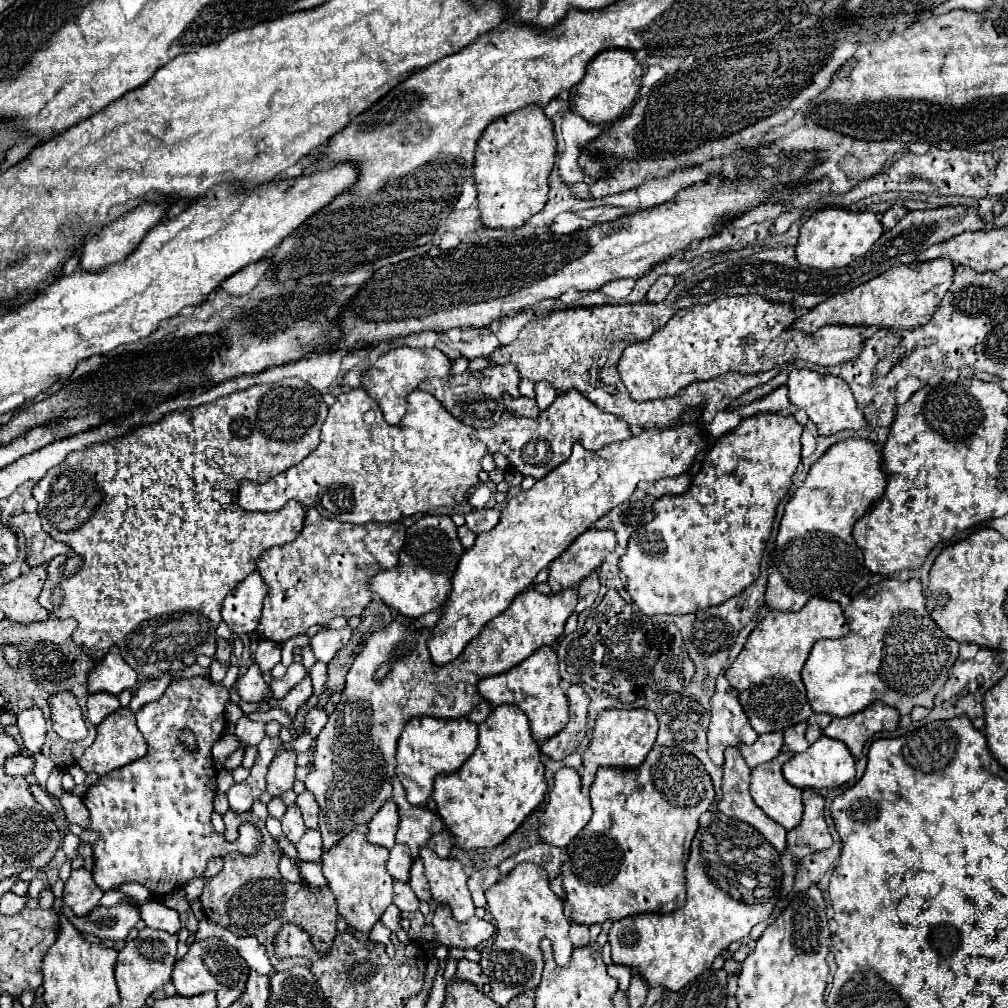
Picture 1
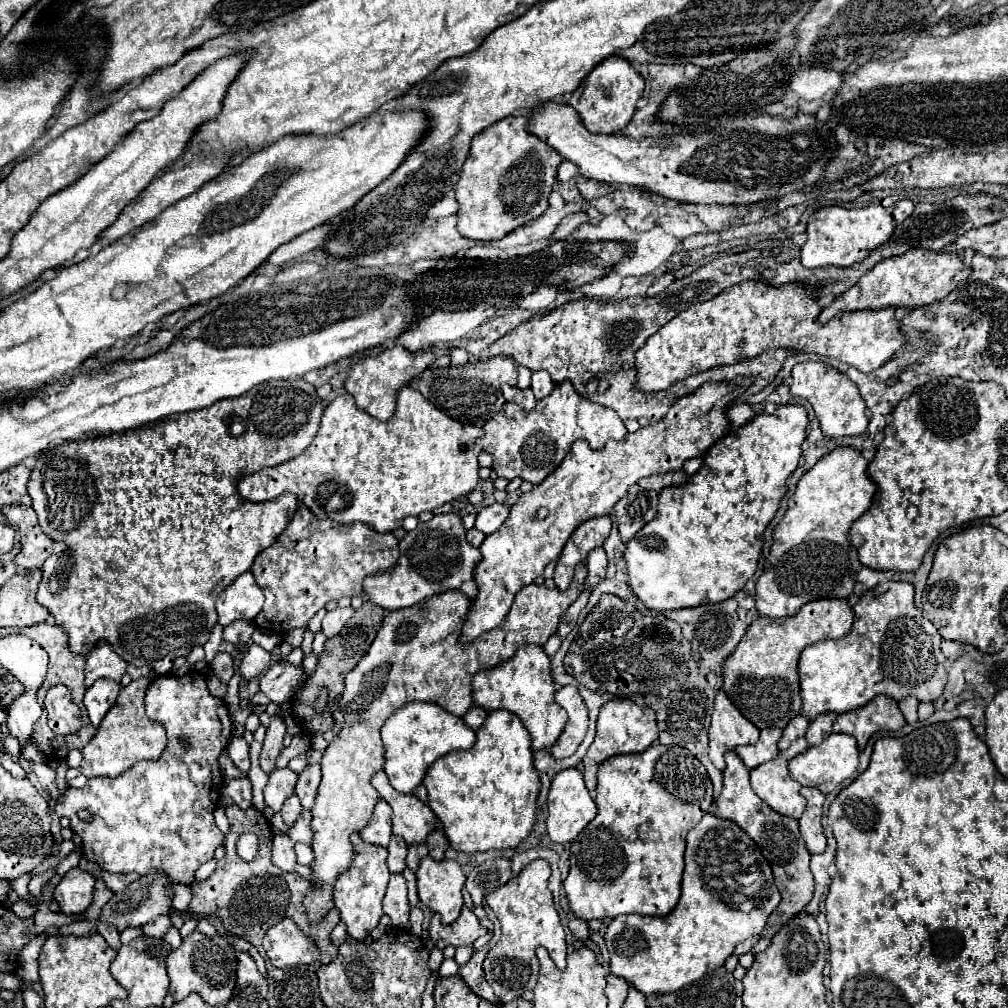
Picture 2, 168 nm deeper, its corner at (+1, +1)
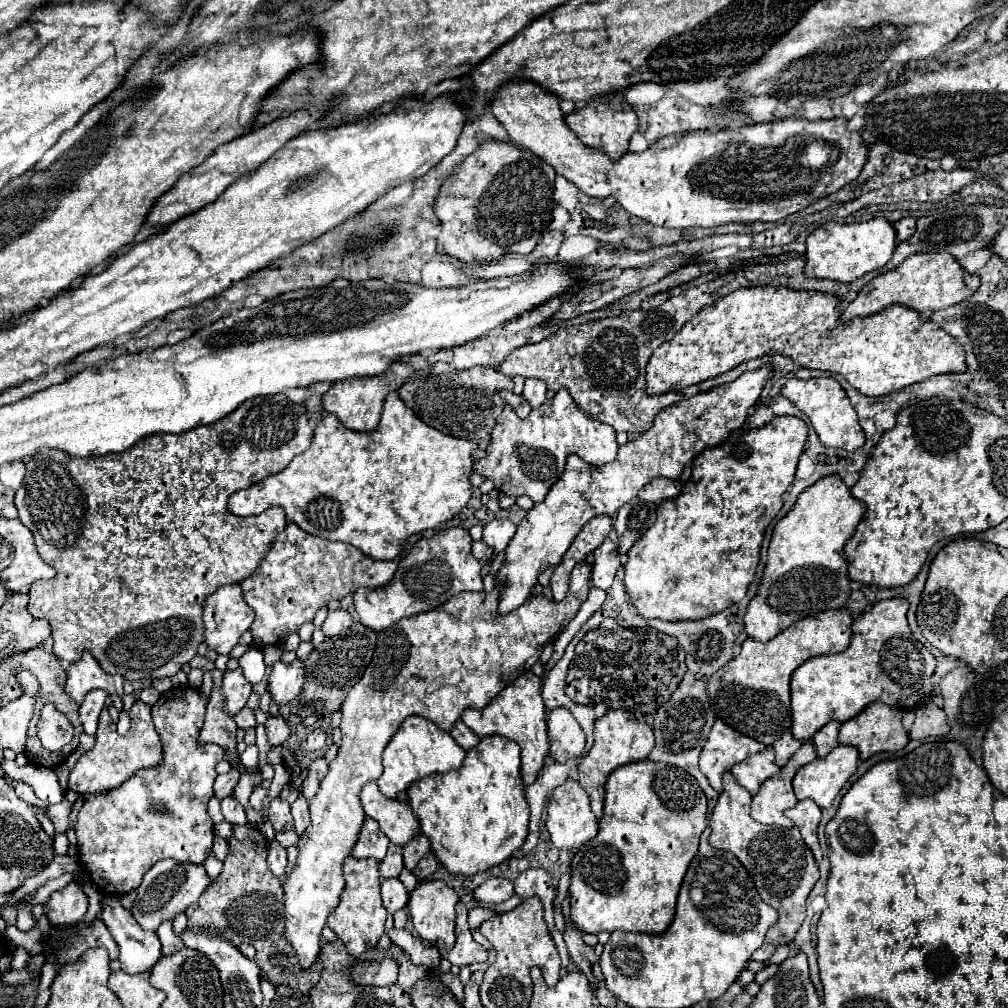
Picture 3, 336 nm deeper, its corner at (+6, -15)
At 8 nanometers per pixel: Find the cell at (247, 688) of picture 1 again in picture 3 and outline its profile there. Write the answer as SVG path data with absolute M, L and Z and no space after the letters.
M298 658L292 664L276 662L272 668L272 674L268 678L268 690L272 694L272 700L278 704L286 704L294 700L304 684L304 662Z

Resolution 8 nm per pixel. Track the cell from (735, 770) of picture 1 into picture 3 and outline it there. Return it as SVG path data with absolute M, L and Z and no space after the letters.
M730 772L724 774L724 790L718 796L718 802L712 810L710 816L710 844L718 850L724 852L732 852L740 864L750 872L750 878L754 880L754 886L758 890L758 894L762 896L762 900L766 904L770 904L776 912L778 912L778 920L776 924L768 930L766 940L762 944L762 948L758 948L752 956L752 960L764 962L768 960L776 946L780 944L790 944L794 940L794 934L798 932L798 928L804 922L806 916L806 898L810 894L810 890L814 888L814 884L820 878L818 872L818 864L810 852L810 848L806 848L798 828L778 828L778 826L766 826L756 822L750 816L750 802L752 796L750 792L746 792L746 788L742 788L734 776Z

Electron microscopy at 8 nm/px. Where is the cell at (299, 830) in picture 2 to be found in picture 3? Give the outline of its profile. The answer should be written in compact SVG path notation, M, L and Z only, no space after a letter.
M298 796L292 802L292 816L294 816L294 824L296 824L296 832L304 834L304 830L310 824L310 814L308 814L308 802L304 796Z

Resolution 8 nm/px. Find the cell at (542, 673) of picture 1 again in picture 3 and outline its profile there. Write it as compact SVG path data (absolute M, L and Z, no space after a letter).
M526 672L516 682L506 686L486 708L482 708L482 710L468 708L462 714L462 722L476 736L482 738L482 736L490 736L490 734L500 734L504 738L514 740L520 746L520 750L522 750L522 770L520 772L522 772L522 782L526 786L538 778L538 772L546 764L548 748L550 748L548 728L546 728L546 710L544 710L544 700L540 696L540 686L542 686L542 680L536 674Z

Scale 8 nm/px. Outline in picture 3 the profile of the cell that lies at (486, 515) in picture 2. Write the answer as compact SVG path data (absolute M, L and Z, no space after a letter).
M494 518L492 522L488 522L484 526L484 542L494 550L494 552L504 552L504 548L508 546L508 542L512 540L514 536L514 530L516 526L510 522L510 520L500 520L500 518Z

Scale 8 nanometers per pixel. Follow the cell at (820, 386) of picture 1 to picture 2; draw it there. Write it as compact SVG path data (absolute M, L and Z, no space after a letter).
M801 362L791 370L791 394L805 398L821 424L821 430L827 438L855 436L867 430L867 406L857 390L857 386L839 370L823 362Z

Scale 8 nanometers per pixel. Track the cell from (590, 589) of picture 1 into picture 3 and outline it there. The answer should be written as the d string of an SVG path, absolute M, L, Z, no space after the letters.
M606 538L604 544L600 544L594 550L594 570L592 570L592 586L598 586L602 590L608 590L614 582L614 576L618 568L622 566L616 544Z

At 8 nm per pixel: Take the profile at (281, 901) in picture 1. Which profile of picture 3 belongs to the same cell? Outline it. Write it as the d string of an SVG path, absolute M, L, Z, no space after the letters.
M250 824L234 826L234 836L230 842L230 856L224 860L222 874L216 878L216 882L202 894L202 898L186 910L188 924L192 928L212 928L230 940L232 944L252 944L258 952L256 962L264 972L264 978L268 978L272 984L286 984L290 988L302 988L302 992L310 992L310 988L316 986L322 964L316 962L308 972L302 972L298 964L278 968L272 962L276 954L284 954L286 958L294 956L292 946L282 936L284 932L284 892L282 882L268 870L266 862L266 838L260 830L252 828Z

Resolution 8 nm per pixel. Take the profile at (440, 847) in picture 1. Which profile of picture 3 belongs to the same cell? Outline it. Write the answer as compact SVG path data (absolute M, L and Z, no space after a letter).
M428 852L428 854L418 862L418 866L412 870L412 874L414 874L418 880L426 880L426 878L436 870L436 866L438 866L436 856L434 856L432 852Z

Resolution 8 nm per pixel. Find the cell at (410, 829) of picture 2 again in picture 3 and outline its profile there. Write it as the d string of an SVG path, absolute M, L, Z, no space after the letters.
M368 782L364 788L362 788L362 806L364 806L364 812L368 816L372 816L378 824L380 824L380 830L390 838L390 842L394 844L400 844L404 846L406 842L410 842L414 836L420 834L420 822L418 818L414 816L414 812L408 808L408 804L404 802L398 802L394 798L386 798L380 790L378 790L378 784L376 782Z

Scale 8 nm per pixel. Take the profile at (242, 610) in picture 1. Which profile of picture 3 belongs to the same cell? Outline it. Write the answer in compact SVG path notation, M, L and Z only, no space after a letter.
M238 584L218 588L202 608L204 642L218 654L230 656L240 636L254 622L254 610L244 602L242 588Z

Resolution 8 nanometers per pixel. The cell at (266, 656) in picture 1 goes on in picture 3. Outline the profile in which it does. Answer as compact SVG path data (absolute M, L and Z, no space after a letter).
M240 668L224 674L222 696L224 696L224 708L230 716L236 716L246 706L250 692L252 692L252 684L244 678Z

